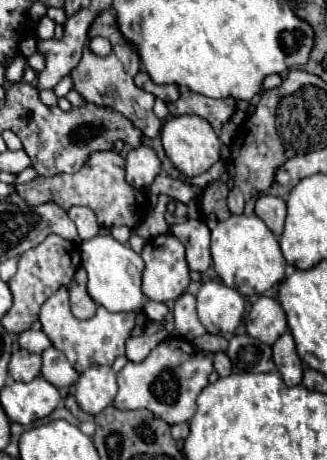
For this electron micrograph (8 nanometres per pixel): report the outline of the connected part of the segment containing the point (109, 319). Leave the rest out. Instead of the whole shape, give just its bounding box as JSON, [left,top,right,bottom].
[40,288,136,372]

